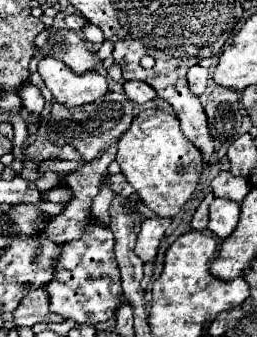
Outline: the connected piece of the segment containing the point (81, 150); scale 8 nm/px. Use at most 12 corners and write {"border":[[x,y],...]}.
{"border":[[125,93],[53,103],[25,155],[97,159],[133,121]]}

